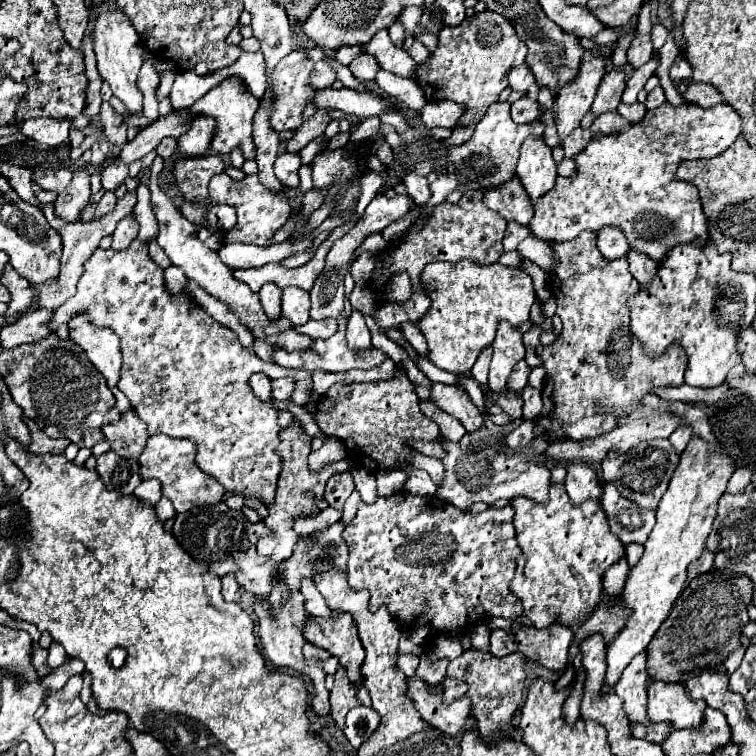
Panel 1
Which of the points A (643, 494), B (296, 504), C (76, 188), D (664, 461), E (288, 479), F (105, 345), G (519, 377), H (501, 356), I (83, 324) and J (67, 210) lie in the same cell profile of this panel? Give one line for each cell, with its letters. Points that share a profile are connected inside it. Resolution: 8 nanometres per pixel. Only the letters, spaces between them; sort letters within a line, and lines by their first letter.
A D
B E
C J
F I
G
H

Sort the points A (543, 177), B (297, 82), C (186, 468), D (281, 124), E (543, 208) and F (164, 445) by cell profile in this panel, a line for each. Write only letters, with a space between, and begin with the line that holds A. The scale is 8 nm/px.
A
B D
C F
E

